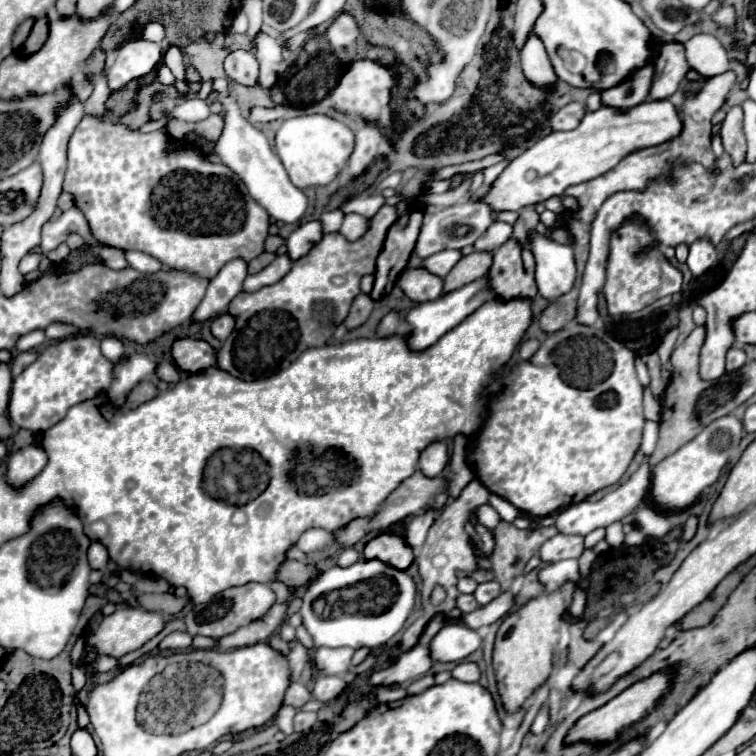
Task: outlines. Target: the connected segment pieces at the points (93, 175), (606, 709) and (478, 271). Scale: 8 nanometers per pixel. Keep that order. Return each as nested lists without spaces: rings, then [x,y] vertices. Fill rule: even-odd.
[[[86,114],[80,120],[80,124],[76,126],[74,134],[70,136],[70,142],[68,142],[68,168],[66,168],[66,178],[64,178],[62,190],[66,190],[68,194],[74,196],[76,208],[82,210],[82,214],[86,216],[86,220],[90,224],[90,230],[92,230],[94,238],[100,244],[106,244],[106,246],[112,246],[112,248],[120,248],[120,250],[140,250],[140,252],[146,252],[146,254],[154,256],[156,260],[160,260],[168,268],[180,268],[180,270],[196,272],[198,276],[204,276],[204,278],[214,278],[218,274],[218,270],[226,262],[230,262],[234,258],[244,258],[246,262],[250,262],[252,258],[256,258],[258,254],[262,254],[264,252],[262,246],[264,246],[264,240],[266,240],[268,228],[270,228],[270,216],[268,216],[268,212],[256,200],[252,200],[248,196],[248,190],[244,188],[242,180],[228,166],[208,162],[202,156],[200,150],[194,150],[190,146],[176,148],[174,140],[164,130],[142,134],[138,130],[132,130],[132,128],[124,126],[124,124],[108,122],[104,116],[90,116],[90,114]]]
[[[666,670],[666,672],[660,672],[660,674],[654,674],[642,682],[636,682],[632,684],[630,688],[626,688],[622,694],[618,694],[616,698],[612,698],[608,704],[604,704],[602,708],[586,714],[584,718],[580,718],[576,722],[576,726],[568,732],[566,736],[566,742],[578,742],[578,740],[588,740],[588,742],[610,742],[618,736],[618,732],[634,722],[638,722],[642,716],[646,716],[654,704],[660,700],[660,696],[668,690],[668,684],[670,684],[670,676],[672,672]]]
[[[472,252],[462,256],[462,260],[452,268],[452,272],[444,278],[444,292],[458,290],[482,276],[486,276],[488,268],[492,266],[492,252]]]

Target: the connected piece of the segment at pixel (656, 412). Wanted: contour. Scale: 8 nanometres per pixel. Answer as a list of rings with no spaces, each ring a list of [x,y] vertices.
[[[646,388],[644,390],[644,418],[652,420],[652,422],[658,422],[660,420],[660,412],[662,412],[660,402],[656,402],[652,392],[650,392],[650,388]]]

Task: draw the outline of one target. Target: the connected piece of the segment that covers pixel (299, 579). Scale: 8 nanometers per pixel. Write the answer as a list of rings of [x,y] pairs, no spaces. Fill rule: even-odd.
[[[284,560],[276,572],[276,580],[284,582],[290,588],[300,588],[300,586],[306,586],[314,578],[314,574],[316,574],[314,566],[308,566],[296,560]]]

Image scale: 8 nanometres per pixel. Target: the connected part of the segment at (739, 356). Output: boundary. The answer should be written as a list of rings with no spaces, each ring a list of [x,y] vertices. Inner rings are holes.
[[[732,346],[728,350],[728,356],[726,356],[726,372],[732,372],[732,370],[740,368],[746,360],[748,360],[746,352],[742,348],[738,348],[738,346]]]

